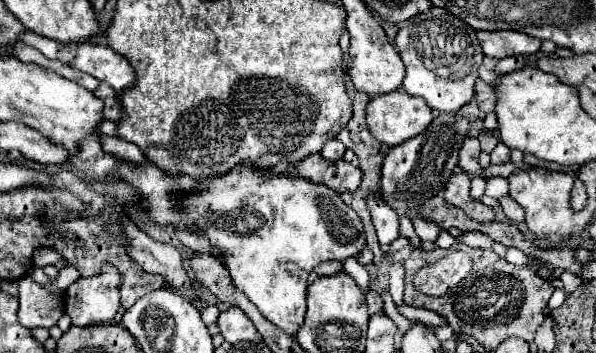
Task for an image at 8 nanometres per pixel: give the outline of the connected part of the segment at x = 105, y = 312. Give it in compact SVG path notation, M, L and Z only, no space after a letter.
M110 263L102 266L100 274L78 279L78 294L76 304L66 304L66 314L72 318L76 326L92 326L92 324L110 324L120 308L120 274Z

